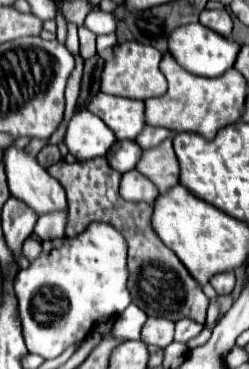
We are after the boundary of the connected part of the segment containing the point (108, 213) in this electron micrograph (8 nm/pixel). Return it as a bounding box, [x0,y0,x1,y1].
[47,157,209,323]

